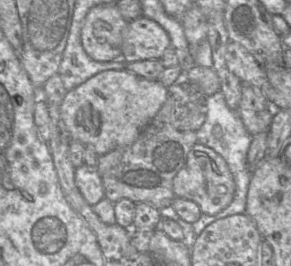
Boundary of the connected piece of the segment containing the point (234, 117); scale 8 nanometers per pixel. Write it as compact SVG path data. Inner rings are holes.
M223 93L206 96L207 114L204 123L196 131L197 143L205 145L218 153L228 164L234 177L236 190L231 204L217 214L203 214L192 223L193 230L199 235L209 224L221 218L235 214L243 214L246 210L246 196L251 180L251 171L247 167L247 153L252 143L253 136L247 131L237 110L231 110Z

